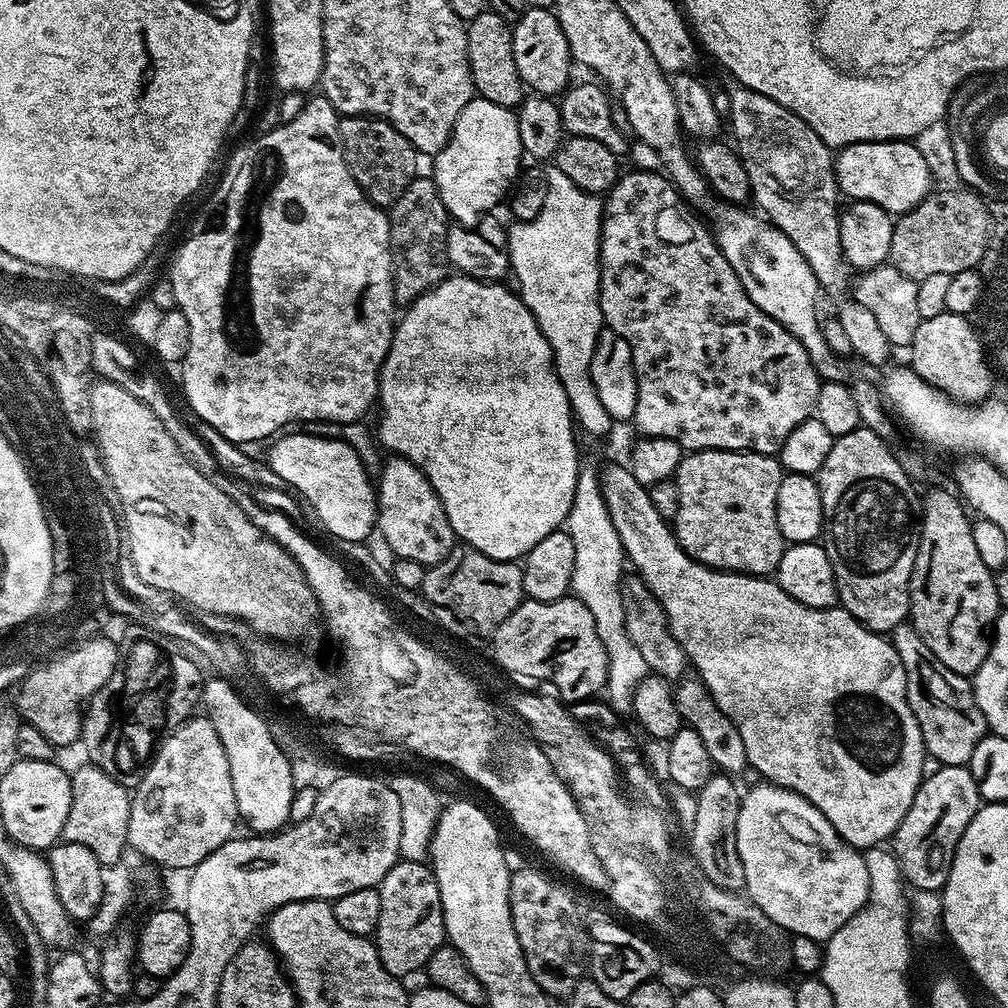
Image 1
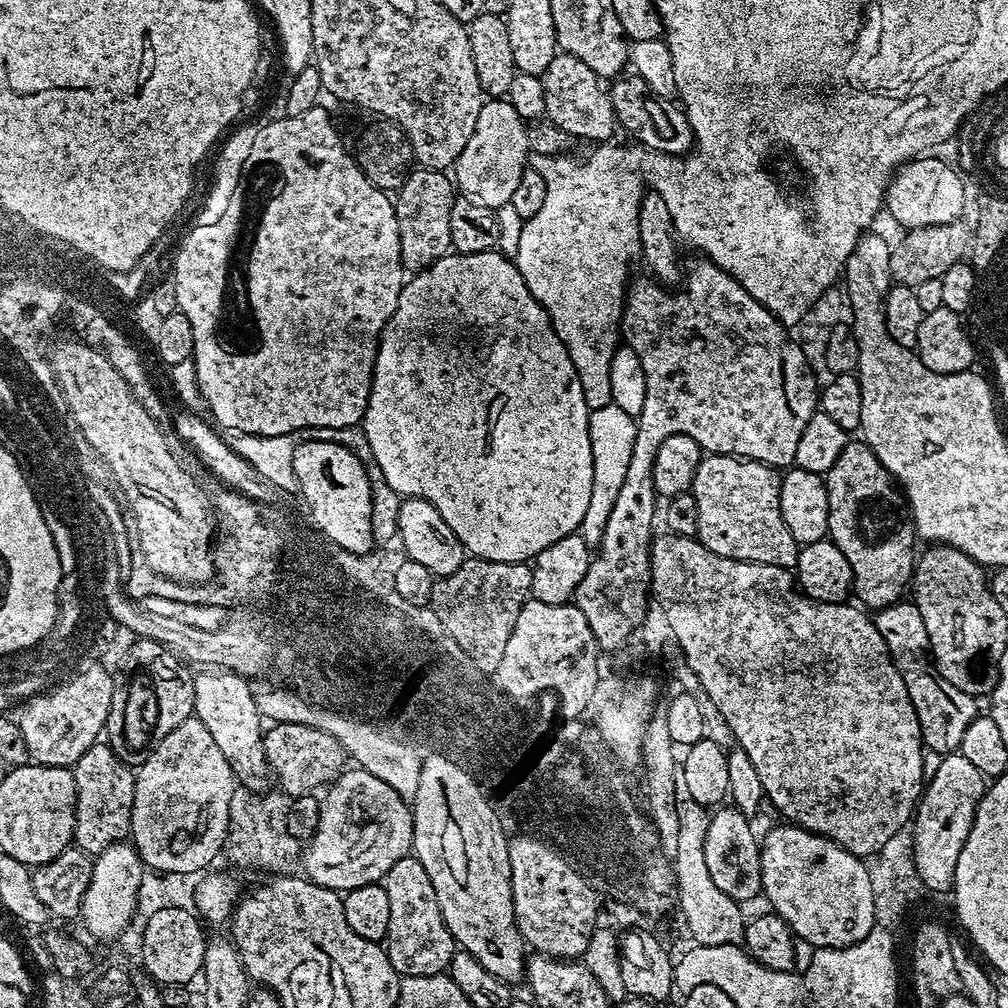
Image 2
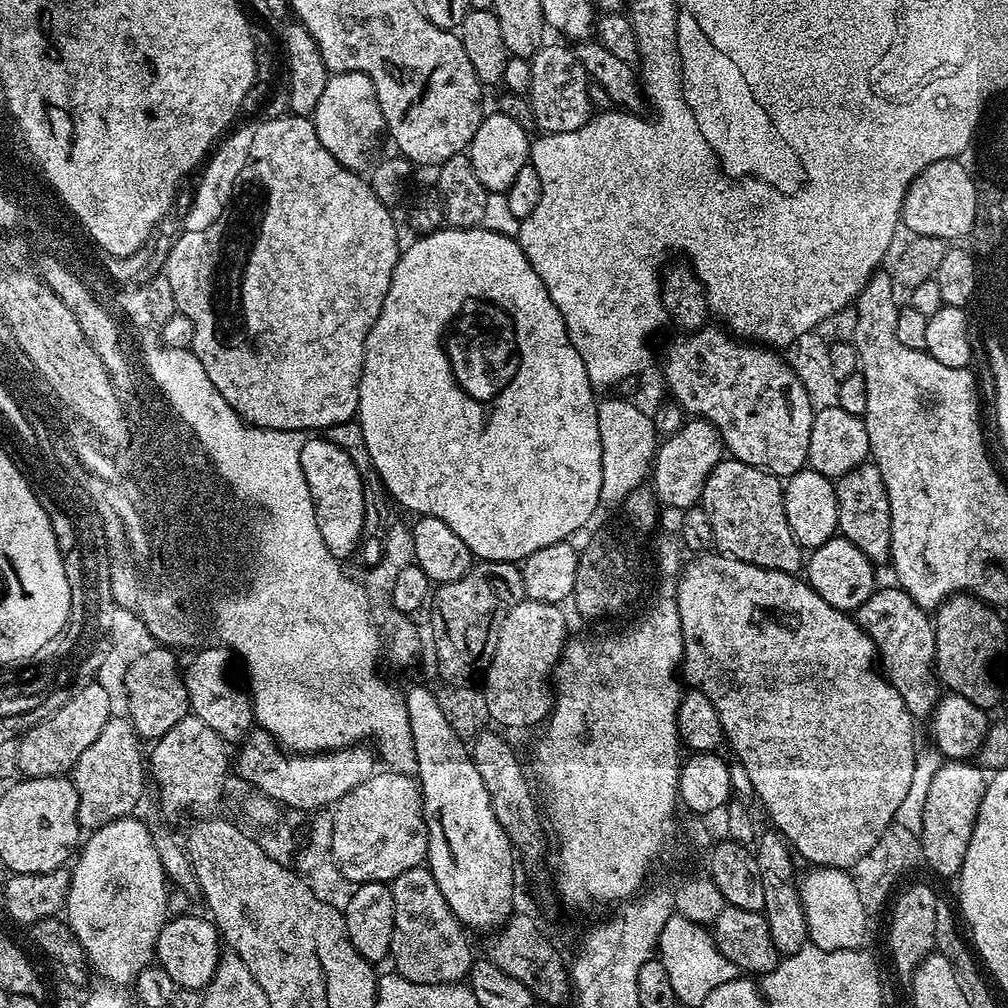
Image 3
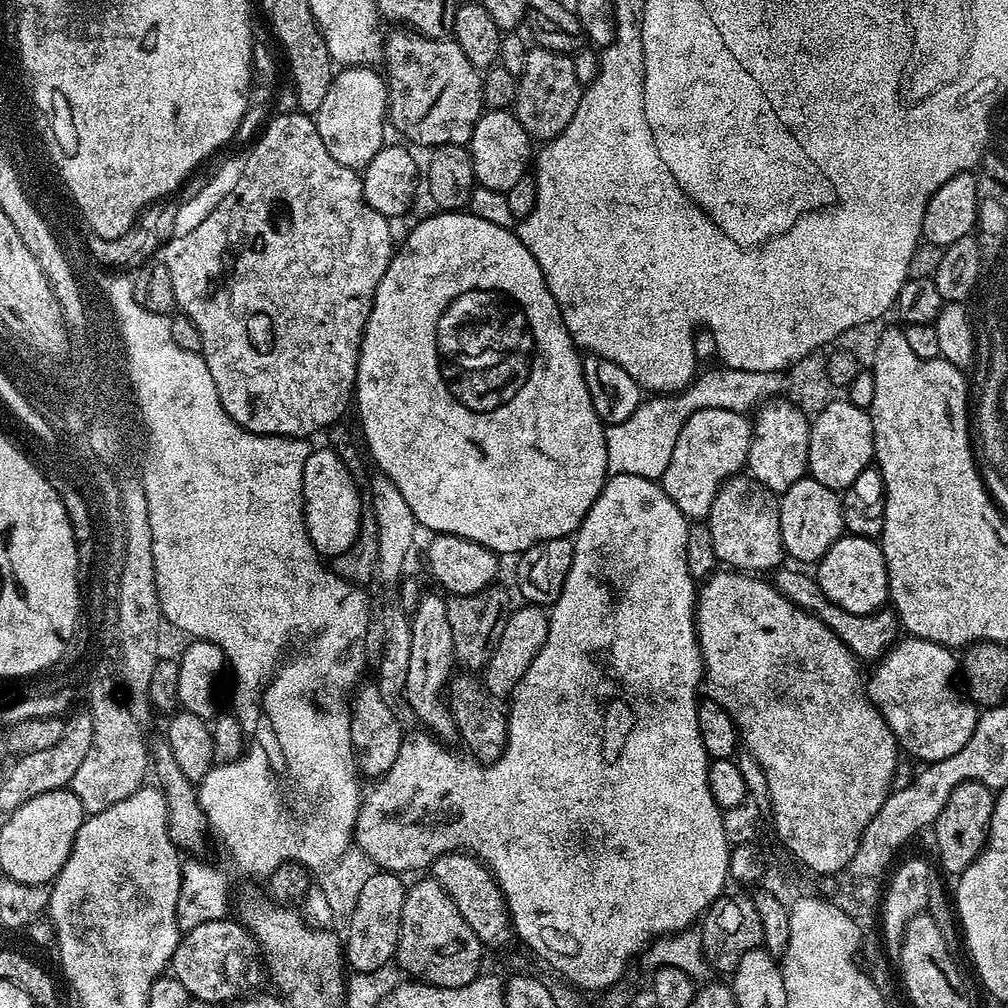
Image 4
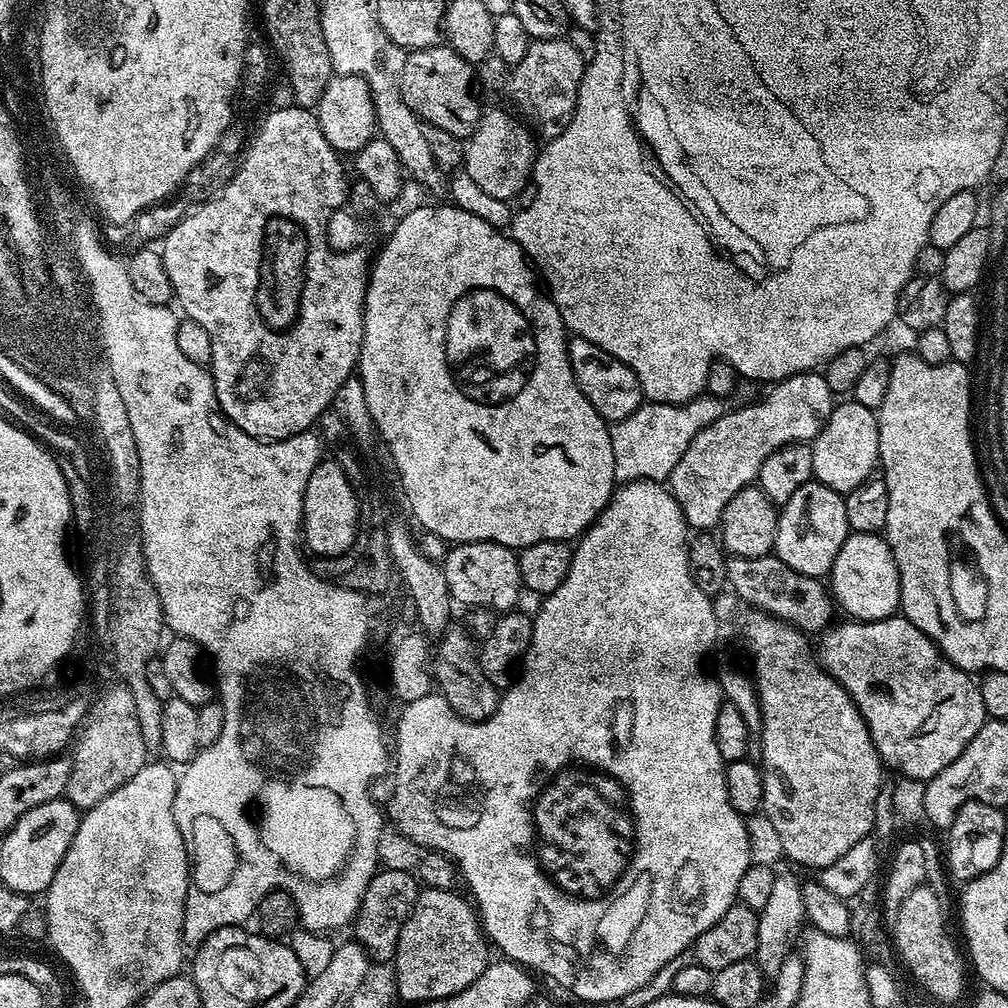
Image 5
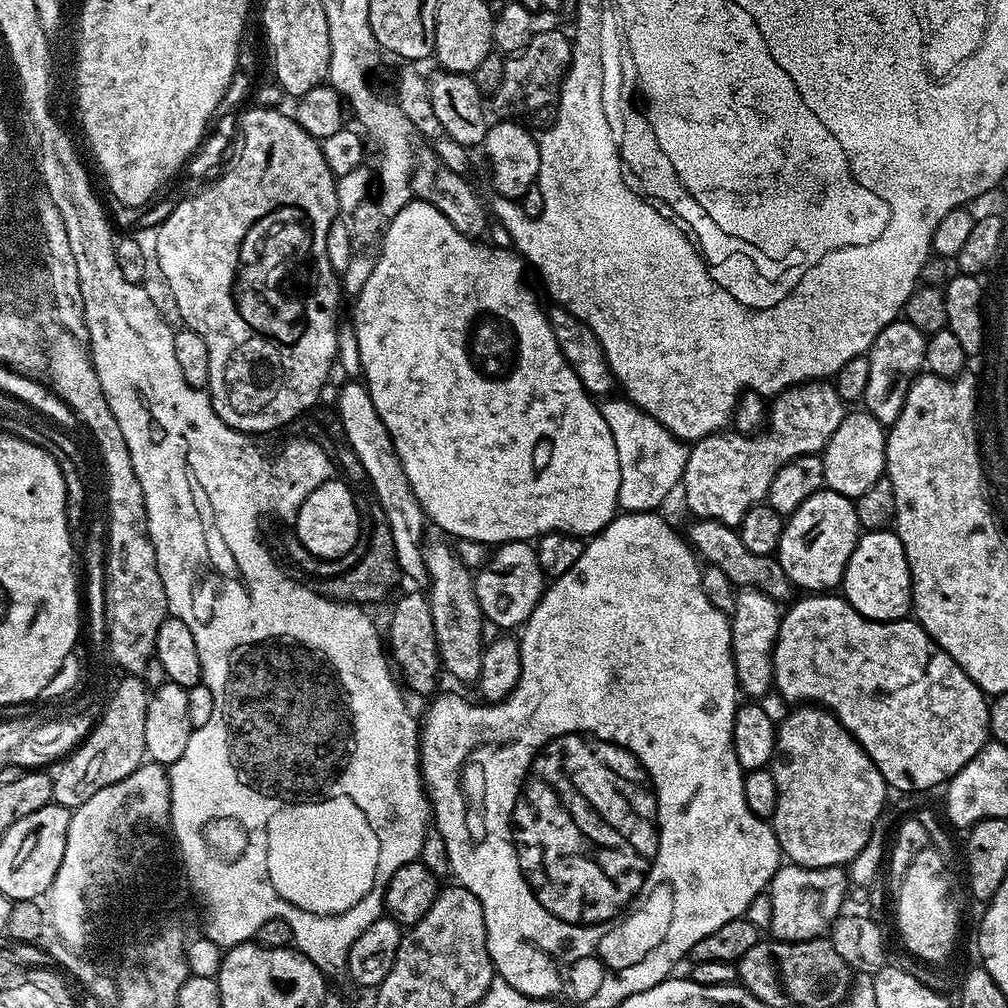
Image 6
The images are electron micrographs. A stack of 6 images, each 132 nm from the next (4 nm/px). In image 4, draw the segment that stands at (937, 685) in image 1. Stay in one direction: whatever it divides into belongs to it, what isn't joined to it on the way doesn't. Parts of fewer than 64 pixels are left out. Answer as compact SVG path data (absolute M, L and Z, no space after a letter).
M784 566L775 573L774 583L776 589L788 600L793 600L803 612L810 612L826 625L831 632L852 651L852 655L857 658L863 656L875 657L883 653L897 639L901 631L900 621L892 610L877 610L866 614L854 614L842 610L833 600L824 597L824 592L820 584L816 581L815 575L804 572L795 572L794 569Z

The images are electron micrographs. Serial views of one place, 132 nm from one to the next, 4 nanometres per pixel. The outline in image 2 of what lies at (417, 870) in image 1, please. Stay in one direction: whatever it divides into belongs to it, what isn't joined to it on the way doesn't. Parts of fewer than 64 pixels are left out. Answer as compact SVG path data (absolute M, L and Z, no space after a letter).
M409 854L390 866L382 883L386 898L390 898L390 926L386 937L390 966L394 966L394 970L402 978L441 975L458 950L458 945L442 918L438 894L434 894L434 882L430 882L426 866L422 866L415 855Z

